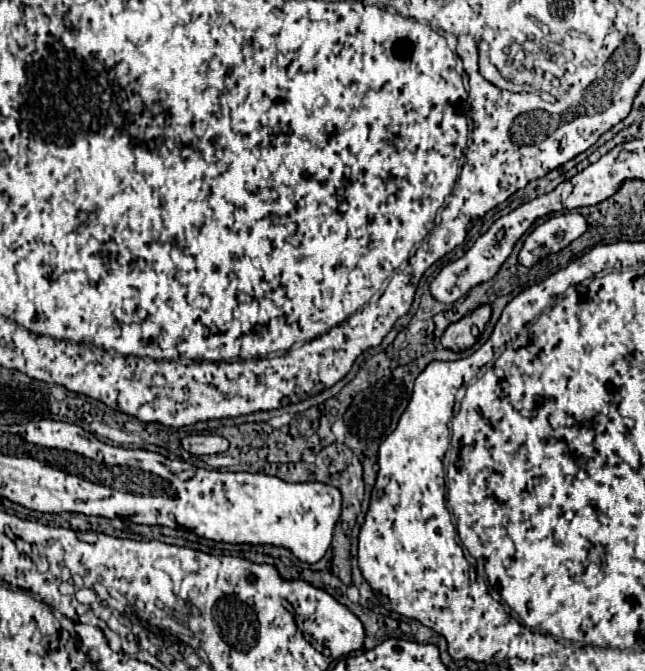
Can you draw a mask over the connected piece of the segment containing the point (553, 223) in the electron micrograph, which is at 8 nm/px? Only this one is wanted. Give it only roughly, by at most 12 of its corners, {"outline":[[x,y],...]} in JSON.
{"outline":[[578,212],[550,216],[524,240],[518,262],[536,264],[534,248],[560,252],[586,232]]}

